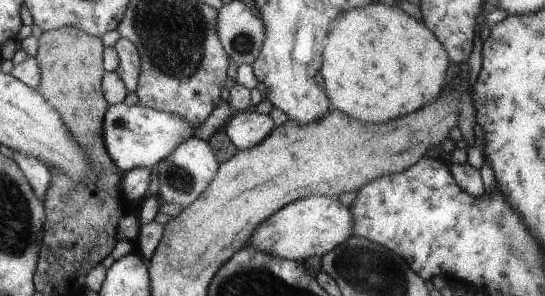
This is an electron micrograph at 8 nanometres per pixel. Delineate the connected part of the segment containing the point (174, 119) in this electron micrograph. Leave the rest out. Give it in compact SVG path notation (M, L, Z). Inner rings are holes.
M124 102L117 105L110 105L105 112L102 125L103 143L105 144L107 153L111 161L124 173L130 169L148 167L151 169L153 165L158 164L162 159L165 159L170 153L186 139L192 136L193 129L199 126L193 126L186 119L170 114L160 112L148 108L147 106L126 105Z

